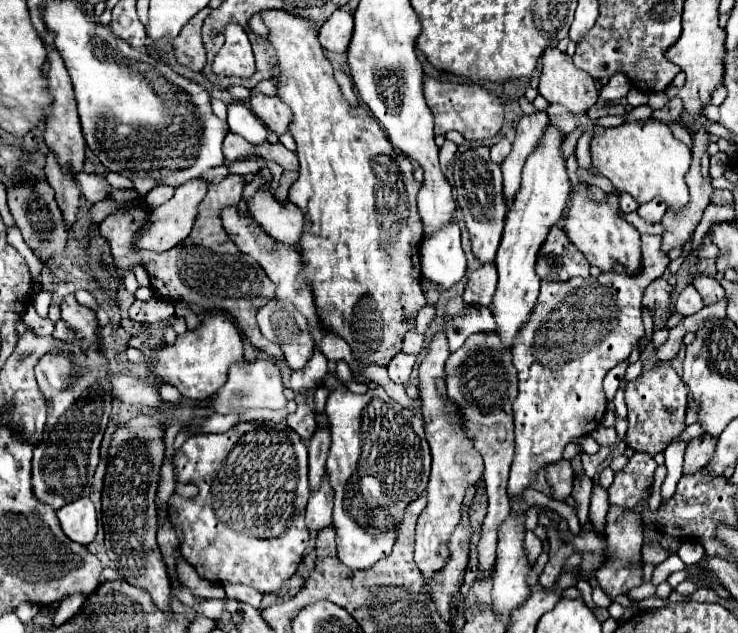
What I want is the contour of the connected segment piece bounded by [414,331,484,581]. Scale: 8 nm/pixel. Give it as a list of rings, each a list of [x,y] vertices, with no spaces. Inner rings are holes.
[[[444,331],[436,333],[430,343],[430,349],[424,355],[422,365],[418,369],[418,379],[420,379],[418,389],[420,389],[420,399],[422,399],[424,429],[426,429],[426,439],[432,449],[432,473],[430,473],[430,481],[428,481],[428,489],[426,489],[428,505],[418,517],[416,551],[414,551],[414,561],[424,575],[424,581],[430,581],[434,577],[434,573],[444,569],[444,565],[450,561],[448,541],[450,541],[452,531],[460,523],[460,507],[464,501],[464,493],[470,485],[474,485],[480,479],[482,469],[484,469],[480,453],[476,453],[476,449],[472,447],[472,441],[466,437],[466,433],[462,429],[462,421],[460,421],[456,407],[450,401],[442,401],[442,397],[436,391],[436,379],[438,377],[446,379],[444,363],[448,359],[448,355],[450,355],[450,351],[448,351],[448,341],[446,341]],[[444,405],[450,407],[452,415],[444,415]]]

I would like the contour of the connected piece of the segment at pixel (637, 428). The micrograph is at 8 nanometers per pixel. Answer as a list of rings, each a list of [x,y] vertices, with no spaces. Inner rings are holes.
[[[656,365],[642,373],[638,379],[626,385],[626,407],[628,407],[628,433],[626,443],[638,453],[656,455],[662,453],[684,429],[686,429],[686,407],[688,389],[670,365]]]

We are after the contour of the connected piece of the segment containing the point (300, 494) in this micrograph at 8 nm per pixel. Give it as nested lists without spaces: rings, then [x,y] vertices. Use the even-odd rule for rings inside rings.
[[[240,421],[232,429],[228,429],[226,433],[220,433],[220,435],[192,435],[192,437],[188,437],[184,441],[184,445],[176,451],[174,463],[178,467],[180,481],[182,483],[194,483],[200,489],[200,493],[194,499],[182,499],[180,495],[172,495],[172,499],[170,499],[170,507],[172,507],[170,517],[172,517],[172,523],[176,527],[180,527],[182,533],[184,533],[184,543],[182,543],[182,555],[184,555],[184,559],[190,565],[194,565],[194,569],[204,579],[208,579],[208,581],[212,581],[216,585],[246,583],[246,585],[256,587],[260,593],[272,593],[272,595],[276,595],[282,589],[284,581],[290,579],[296,573],[298,563],[302,559],[302,553],[304,553],[304,549],[308,545],[308,529],[306,529],[306,523],[304,523],[304,511],[306,511],[306,503],[308,503],[308,497],[310,497],[306,443],[296,433],[292,433],[292,429],[288,429],[288,425],[284,425],[284,423]]]

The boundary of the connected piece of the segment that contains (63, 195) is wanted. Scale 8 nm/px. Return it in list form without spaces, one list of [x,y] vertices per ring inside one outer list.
[[[52,153],[48,155],[46,179],[48,179],[50,187],[54,189],[54,197],[56,197],[58,207],[62,209],[64,225],[66,225],[66,229],[70,229],[74,225],[76,213],[78,213],[80,185],[78,185],[78,181],[70,173],[66,173],[64,169],[60,169],[60,165],[56,165],[56,159],[52,157]]]

